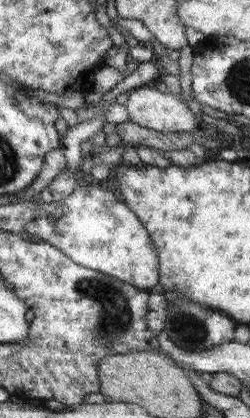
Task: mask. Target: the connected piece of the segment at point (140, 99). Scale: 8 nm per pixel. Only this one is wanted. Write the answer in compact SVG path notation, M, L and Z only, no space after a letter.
M142 85L129 93L124 105L129 122L160 132L193 131L201 120L192 113L185 102L166 93Z

